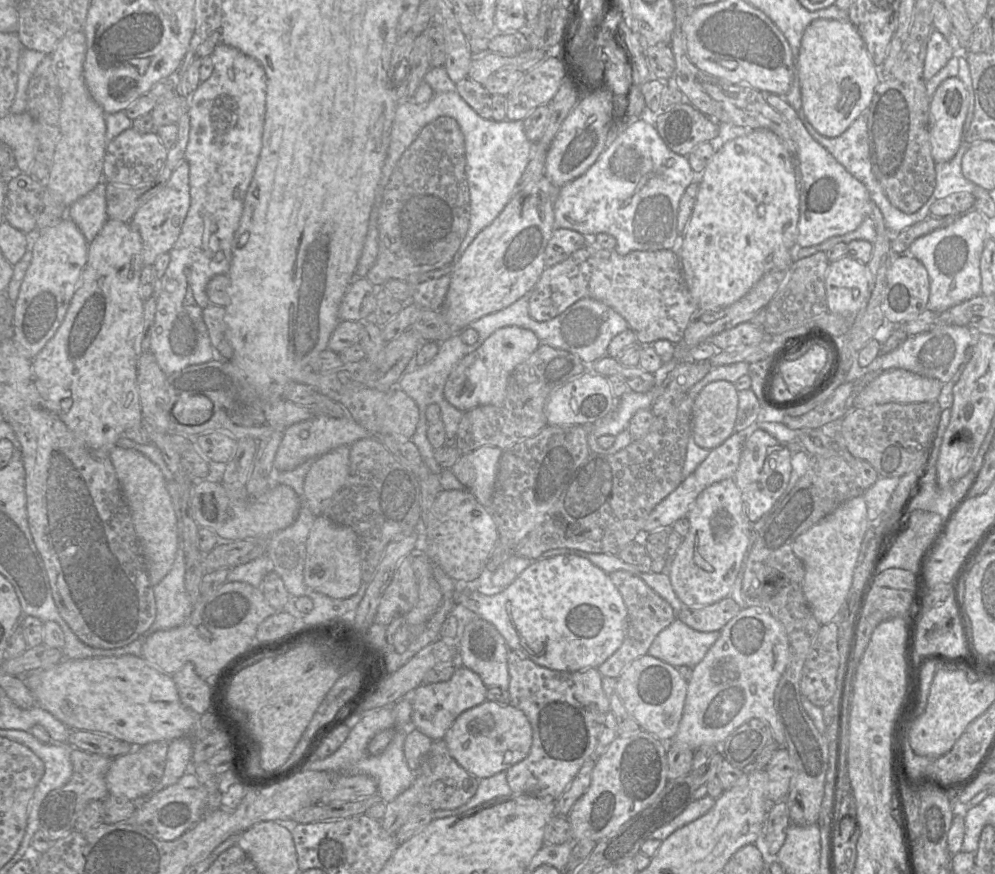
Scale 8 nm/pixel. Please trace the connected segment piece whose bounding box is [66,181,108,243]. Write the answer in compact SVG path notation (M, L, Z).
M105 181L99 182L93 190L67 208L66 216L76 224L88 243L98 235L108 219L105 186Z

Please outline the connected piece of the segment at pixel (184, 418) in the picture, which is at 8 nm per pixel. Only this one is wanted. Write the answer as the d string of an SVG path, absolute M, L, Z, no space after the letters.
M203 394L189 395L176 402L173 414L181 424L200 425L211 418L213 403Z

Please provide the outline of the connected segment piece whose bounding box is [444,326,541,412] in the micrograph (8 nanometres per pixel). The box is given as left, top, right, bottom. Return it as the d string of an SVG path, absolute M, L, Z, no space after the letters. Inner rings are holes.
M508 326L496 330L472 353L463 357L452 369L444 386L444 397L462 412L483 405L501 405L506 397L509 376L541 345L528 329Z

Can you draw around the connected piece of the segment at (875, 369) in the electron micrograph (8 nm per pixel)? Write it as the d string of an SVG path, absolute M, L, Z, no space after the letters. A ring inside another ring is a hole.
M944 325L930 332L909 336L898 348L886 354L879 354L871 364L862 368L862 376L853 381L853 398L878 374L894 368L937 379L943 384L949 382L970 358L977 334L979 331L967 327Z

